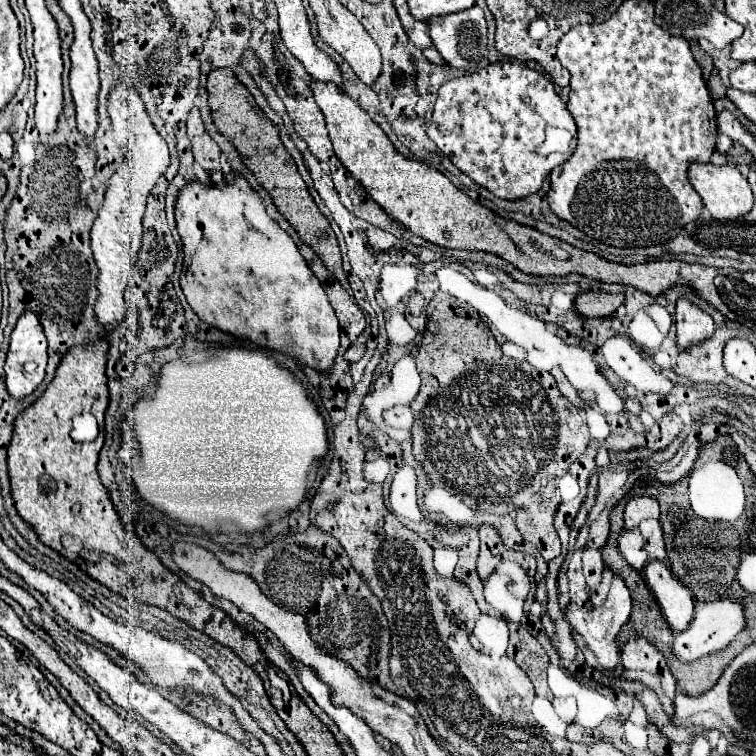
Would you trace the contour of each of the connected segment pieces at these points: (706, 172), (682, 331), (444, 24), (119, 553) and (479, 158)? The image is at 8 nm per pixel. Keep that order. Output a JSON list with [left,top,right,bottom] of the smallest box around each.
[[689,164,753,220],[675,298,715,350],[429,6,487,68],[7,338,257,646],[427,60,577,200]]

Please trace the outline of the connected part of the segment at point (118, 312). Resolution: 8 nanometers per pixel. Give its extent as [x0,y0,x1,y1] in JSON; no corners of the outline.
[91,80,169,330]

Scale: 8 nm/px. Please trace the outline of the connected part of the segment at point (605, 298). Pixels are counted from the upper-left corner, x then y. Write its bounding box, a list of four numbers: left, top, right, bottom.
[575,292,625,318]

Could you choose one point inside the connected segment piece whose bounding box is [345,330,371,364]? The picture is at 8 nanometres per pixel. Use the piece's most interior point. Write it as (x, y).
(357, 349)

